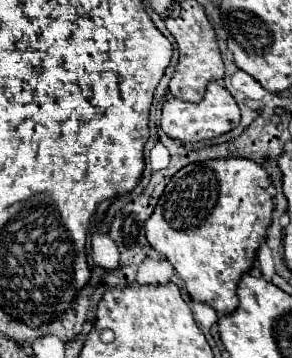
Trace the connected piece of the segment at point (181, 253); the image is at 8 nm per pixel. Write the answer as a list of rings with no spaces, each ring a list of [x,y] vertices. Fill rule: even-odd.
[[[229,157],[191,163],[179,169],[167,183],[153,215],[147,219],[147,241],[175,267],[191,299],[209,303],[217,313],[225,315],[237,307],[237,283],[253,265],[271,223],[273,209],[269,173],[253,159]]]

